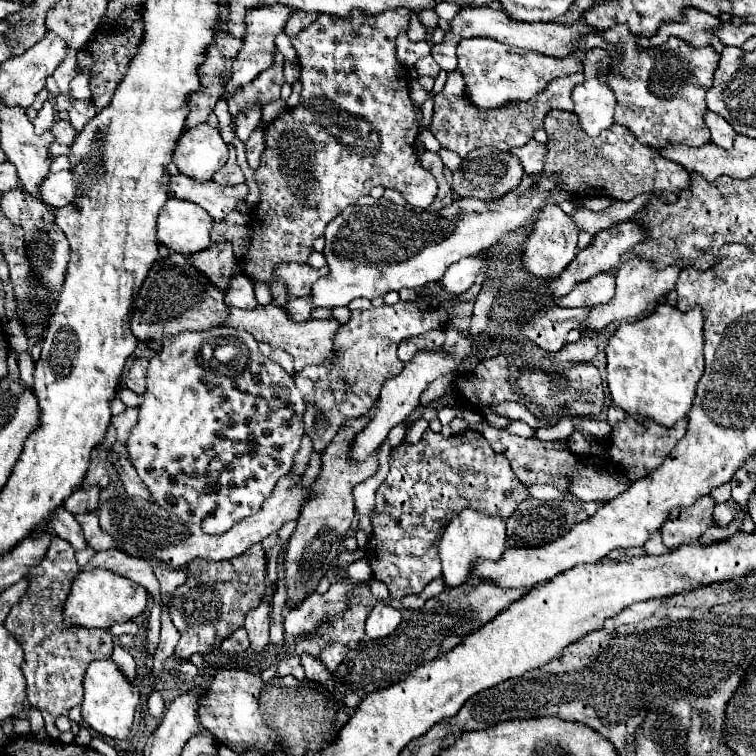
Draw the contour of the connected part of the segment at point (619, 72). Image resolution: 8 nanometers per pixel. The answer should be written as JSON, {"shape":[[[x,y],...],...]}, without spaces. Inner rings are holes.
{"shape":[[[615,25],[607,31],[603,31],[603,37],[611,41],[613,45],[621,45],[619,53],[623,53],[623,61],[619,65],[611,67],[609,73],[609,85],[617,97],[617,109],[615,109],[615,123],[627,127],[635,139],[643,145],[655,147],[655,145],[667,145],[667,143],[681,143],[689,147],[701,147],[709,143],[707,125],[703,125],[703,113],[707,111],[705,105],[705,93],[711,87],[715,65],[719,63],[719,53],[713,51],[713,47],[689,47],[685,41],[679,41],[677,37],[671,37],[667,45],[661,45],[659,49],[647,49],[639,51],[635,43],[635,35],[629,33],[625,25]]]}

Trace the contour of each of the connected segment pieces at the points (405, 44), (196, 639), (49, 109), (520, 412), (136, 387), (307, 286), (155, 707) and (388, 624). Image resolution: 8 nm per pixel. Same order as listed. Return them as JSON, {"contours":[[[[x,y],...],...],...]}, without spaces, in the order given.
{"contours":[[[[405,33],[397,37],[397,59],[403,67],[413,67],[417,59],[431,53],[431,45],[427,41],[411,41]]],[[[253,545],[243,557],[237,557],[235,561],[193,561],[187,565],[187,579],[185,585],[177,587],[173,591],[173,599],[169,601],[169,617],[177,631],[181,633],[181,639],[175,647],[175,657],[177,659],[191,659],[195,653],[211,653],[215,647],[221,645],[223,639],[227,639],[235,629],[239,629],[245,621],[245,615],[255,609],[261,603],[263,591],[265,591],[265,551],[259,545]]],[[[45,101],[43,109],[39,111],[37,119],[33,121],[33,125],[35,125],[35,133],[37,133],[37,135],[43,135],[45,131],[51,129],[53,121],[55,121],[55,109],[53,109],[53,105],[51,105],[49,101]]],[[[501,403],[499,407],[495,407],[495,411],[499,415],[505,415],[509,419],[517,419],[517,421],[525,421],[527,425],[531,425],[533,429],[541,427],[541,419],[537,415],[533,415],[525,405],[519,403]]],[[[133,359],[131,361],[131,367],[125,375],[125,385],[135,391],[137,395],[143,395],[145,391],[145,371],[147,371],[147,365],[149,361],[147,359]]],[[[279,263],[273,271],[275,279],[279,279],[291,297],[307,297],[311,293],[311,285],[327,275],[327,267],[315,269],[309,265],[299,265],[299,263]]],[[[159,691],[151,693],[147,702],[147,712],[154,718],[162,718],[166,710],[165,702]]],[[[377,603],[367,617],[365,633],[371,639],[381,639],[381,637],[391,635],[399,623],[401,623],[401,613],[397,609],[389,607],[385,603]]]]}

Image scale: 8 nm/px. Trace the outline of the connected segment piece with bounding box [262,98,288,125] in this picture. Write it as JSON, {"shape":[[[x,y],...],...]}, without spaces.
{"shape":[[[281,98],[268,103],[262,108],[262,121],[268,125],[268,122],[276,119],[285,109],[288,109],[287,103]]]}

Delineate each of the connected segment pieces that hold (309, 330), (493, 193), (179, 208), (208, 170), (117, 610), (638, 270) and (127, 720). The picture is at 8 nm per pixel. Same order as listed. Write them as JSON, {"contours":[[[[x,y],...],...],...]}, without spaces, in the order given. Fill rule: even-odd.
{"contours":[[[[269,303],[265,307],[257,305],[253,311],[231,309],[227,319],[223,321],[223,327],[233,327],[233,329],[247,331],[259,343],[267,343],[271,347],[285,349],[293,357],[295,371],[299,371],[305,365],[319,365],[327,357],[331,357],[331,353],[333,353],[333,333],[341,325],[335,323],[333,319],[309,319],[309,321],[303,321],[303,323],[295,323],[293,319],[289,319],[289,315],[283,309],[279,309],[277,305]]],[[[481,147],[471,151],[459,165],[459,169],[453,173],[453,181],[451,181],[451,189],[455,193],[455,199],[463,199],[463,197],[477,197],[483,201],[491,201],[491,199],[501,199],[503,195],[507,195],[509,191],[513,191],[523,177],[523,167],[519,165],[519,161],[515,161],[515,157],[511,157],[505,151],[499,149],[491,149],[491,147]]],[[[169,199],[157,217],[157,241],[181,255],[193,255],[211,245],[211,225],[213,219],[205,209]]],[[[209,123],[197,125],[183,133],[173,151],[173,163],[179,173],[195,179],[211,179],[227,161],[227,145],[223,143],[217,129]]],[[[105,569],[83,571],[75,577],[69,597],[63,607],[63,619],[69,627],[87,627],[87,629],[109,629],[115,623],[125,623],[143,613],[147,605],[147,591],[141,585],[107,573]]],[[[633,257],[631,261],[623,263],[617,271],[617,277],[615,277],[617,287],[615,287],[613,299],[609,303],[589,307],[589,315],[585,319],[585,331],[595,335],[595,333],[601,333],[609,323],[623,321],[623,319],[629,319],[629,317],[639,317],[645,311],[653,309],[657,305],[657,301],[661,297],[665,297],[675,287],[679,271],[681,269],[677,265],[669,265],[665,269],[655,269],[655,267],[651,267],[649,261],[643,261],[639,257]]],[[[103,659],[103,661],[93,661],[87,667],[83,689],[85,689],[85,697],[81,703],[83,721],[89,727],[93,727],[99,735],[105,735],[111,739],[125,739],[131,729],[135,709],[139,705],[137,687],[123,677],[123,673],[117,669],[117,665],[111,659]]]]}

